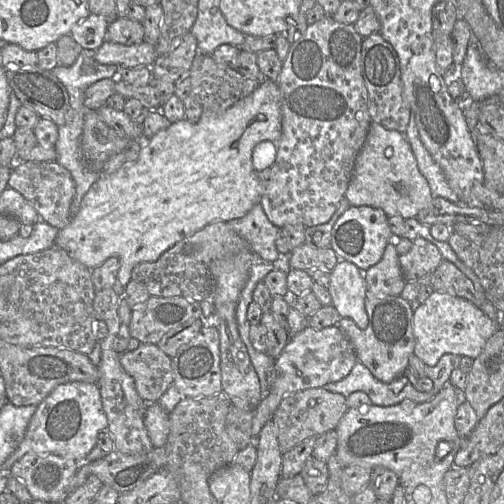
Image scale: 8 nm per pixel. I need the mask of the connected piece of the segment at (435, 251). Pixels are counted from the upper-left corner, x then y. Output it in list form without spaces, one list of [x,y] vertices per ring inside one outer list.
[[[416,238],[411,249],[399,256],[399,263],[406,282],[412,282],[431,274],[442,259],[440,250],[433,243],[424,238]]]

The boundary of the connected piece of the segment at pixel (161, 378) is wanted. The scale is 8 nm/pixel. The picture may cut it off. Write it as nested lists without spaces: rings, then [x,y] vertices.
[[[142,344],[120,356],[124,370],[133,378],[138,395],[147,403],[157,402],[173,384],[172,360],[157,344]]]

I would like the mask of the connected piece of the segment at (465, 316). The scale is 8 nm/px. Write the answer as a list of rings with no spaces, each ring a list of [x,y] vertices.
[[[434,291],[413,312],[414,354],[430,367],[435,366],[444,354],[467,356],[474,360],[499,328],[496,320],[488,317],[470,301]]]

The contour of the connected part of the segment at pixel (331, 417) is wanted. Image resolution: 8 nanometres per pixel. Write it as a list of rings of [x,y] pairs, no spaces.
[[[324,387],[287,394],[272,417],[277,427],[277,439],[281,453],[288,452],[305,439],[318,437],[334,430],[347,409],[346,397],[339,393],[330,392]]]

